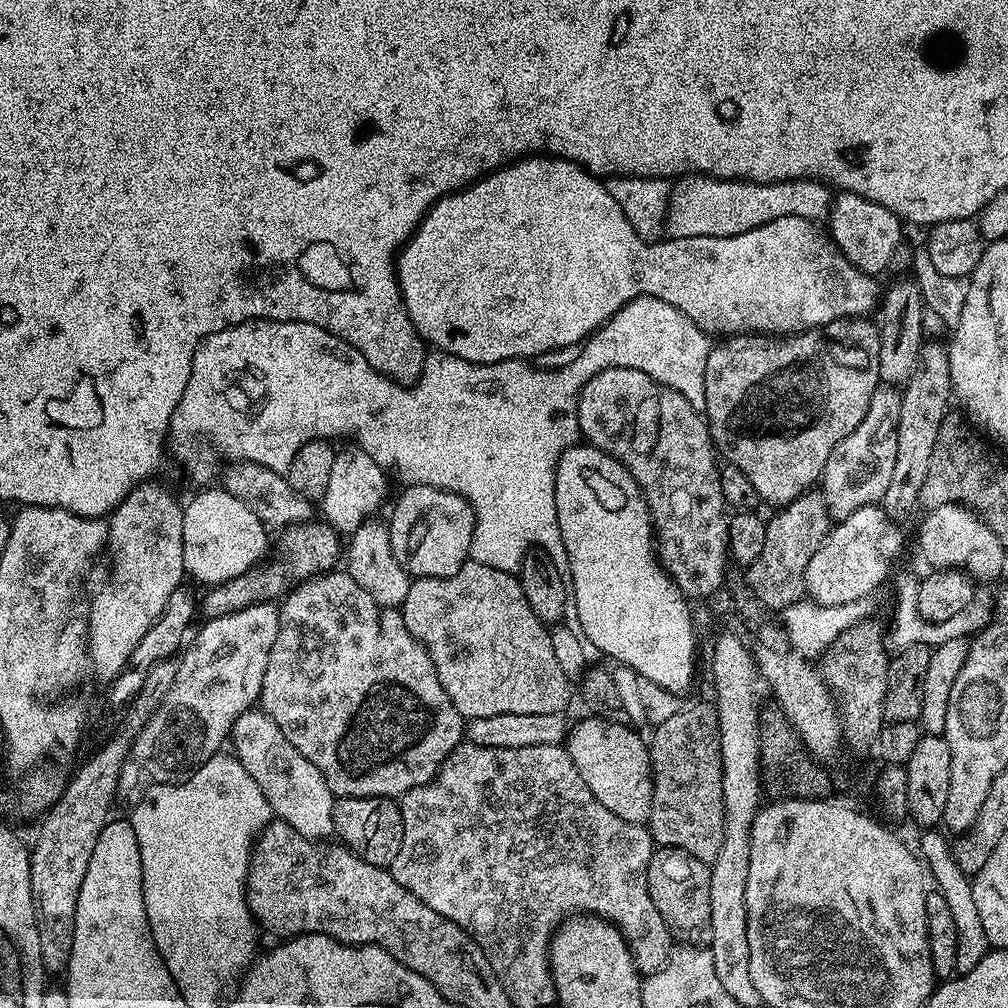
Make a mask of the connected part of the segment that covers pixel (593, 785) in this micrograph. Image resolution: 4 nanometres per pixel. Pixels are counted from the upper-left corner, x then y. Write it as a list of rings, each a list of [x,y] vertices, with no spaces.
[[[591,714],[585,715],[585,717],[585,720],[580,720],[577,724],[575,721],[571,725],[566,741],[568,753],[574,762],[574,770],[578,770],[578,774],[582,774],[582,782],[586,782],[586,786],[590,786],[590,794],[594,794],[594,798],[598,802],[602,802],[602,806],[606,806],[606,810],[610,810],[610,814],[631,824],[647,825],[652,801],[652,763],[645,737],[643,740],[636,733],[639,731],[635,727],[619,720],[604,720],[601,716]]]

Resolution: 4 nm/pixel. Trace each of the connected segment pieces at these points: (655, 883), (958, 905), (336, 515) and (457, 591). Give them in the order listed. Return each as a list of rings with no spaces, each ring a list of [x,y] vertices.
[[[660,848],[652,853],[652,860],[648,864],[648,893],[658,914],[662,914],[662,922],[666,922],[673,941],[681,945],[703,948],[712,943],[711,873],[712,869],[705,861],[694,858],[680,848]]]
[[[940,830],[925,831],[928,833],[921,838],[918,852],[931,879],[932,876],[936,879],[936,884],[940,887],[940,896],[944,899],[944,908],[948,911],[949,918],[952,919],[949,920],[950,926],[956,931],[958,940],[958,950],[954,954],[954,962],[956,963],[956,972],[963,974],[974,970],[974,966],[978,966],[978,962],[982,962],[984,955],[990,951],[990,945],[986,938],[986,930],[982,930],[982,922],[978,919],[978,910],[972,893],[972,881],[950,855],[950,844],[948,848],[947,840],[949,837],[943,831],[940,831],[941,833],[936,831]]]
[[[348,446],[346,450],[339,449],[335,456],[333,469],[330,470],[329,485],[326,494],[320,501],[325,521],[342,534],[351,534],[376,514],[388,492],[387,473],[365,451],[358,446]]]
[[[469,562],[458,574],[444,580],[433,576],[413,579],[402,615],[406,630],[430,654],[442,690],[454,702],[458,714],[468,720],[494,718],[496,714],[554,714],[564,712],[568,699],[573,699],[573,689],[568,689],[570,681],[562,674],[554,658],[554,646],[550,646],[551,631],[530,610],[530,602],[526,602],[526,594],[513,573]]]

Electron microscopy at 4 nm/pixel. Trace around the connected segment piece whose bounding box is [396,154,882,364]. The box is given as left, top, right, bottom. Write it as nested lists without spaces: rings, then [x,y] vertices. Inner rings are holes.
[[[533,154],[505,164],[503,168],[497,168],[495,172],[481,176],[468,187],[458,192],[449,192],[437,200],[416,227],[416,233],[400,249],[396,258],[396,280],[400,283],[400,293],[417,334],[429,345],[437,344],[435,347],[439,351],[462,358],[471,364],[493,364],[503,360],[531,361],[532,356],[544,356],[547,352],[558,351],[559,348],[575,349],[600,325],[605,324],[618,309],[625,308],[630,301],[638,300],[641,296],[661,299],[674,306],[679,312],[686,314],[690,322],[694,322],[702,331],[716,338],[741,334],[795,334],[823,329],[825,326],[831,326],[835,320],[864,318],[867,317],[867,312],[875,313],[882,296],[882,288],[872,281],[875,279],[869,273],[858,270],[841,254],[840,247],[834,243],[827,231],[819,232],[816,228],[819,227],[806,218],[787,216],[774,218],[774,222],[766,222],[754,230],[746,230],[746,234],[686,238],[674,236],[649,242],[640,236],[627,220],[621,207],[607,193],[606,184],[591,172],[587,172],[572,160],[561,160],[547,154]]]

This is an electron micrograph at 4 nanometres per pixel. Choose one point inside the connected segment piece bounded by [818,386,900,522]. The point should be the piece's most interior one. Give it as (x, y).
(859, 469)

